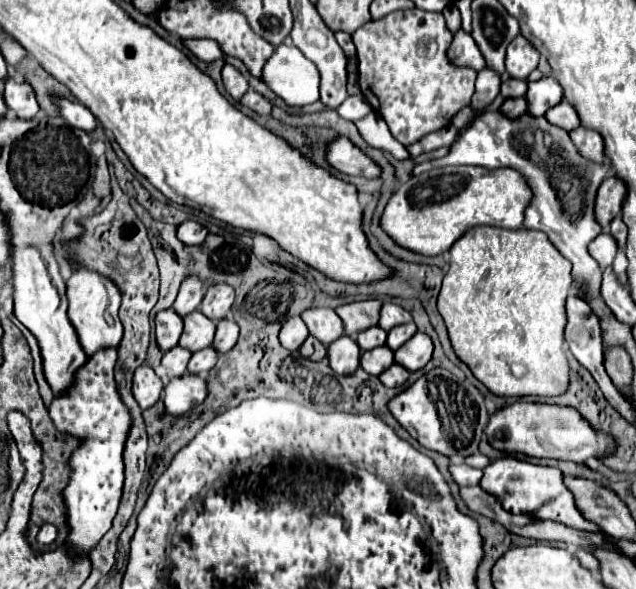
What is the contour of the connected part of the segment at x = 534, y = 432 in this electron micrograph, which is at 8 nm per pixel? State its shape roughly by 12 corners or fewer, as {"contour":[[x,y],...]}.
{"contour":[[514,402],[490,416],[492,448],[584,464],[614,450],[574,408]]}

